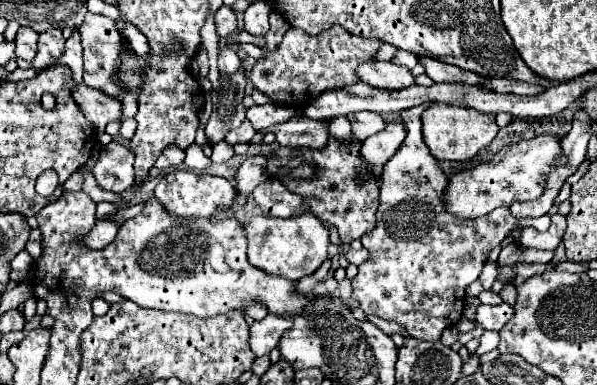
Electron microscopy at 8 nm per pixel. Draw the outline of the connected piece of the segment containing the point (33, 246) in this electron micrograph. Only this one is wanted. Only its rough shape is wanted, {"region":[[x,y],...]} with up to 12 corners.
{"region":[[32,229],[26,251],[32,259],[40,257],[42,237],[38,229]]}

